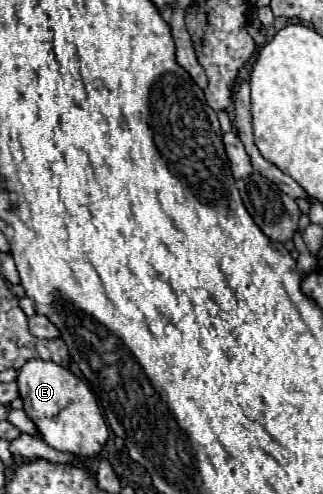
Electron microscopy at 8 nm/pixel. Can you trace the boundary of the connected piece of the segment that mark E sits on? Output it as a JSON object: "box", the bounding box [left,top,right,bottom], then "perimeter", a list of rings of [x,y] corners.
{"box":[17,360,109,458],"perimeter":[[[29,360],[17,376],[17,386],[25,404],[23,410],[37,426],[39,438],[43,442],[59,452],[73,456],[89,458],[101,452],[109,438],[109,428],[103,420],[93,392],[73,372],[55,362]]]}

